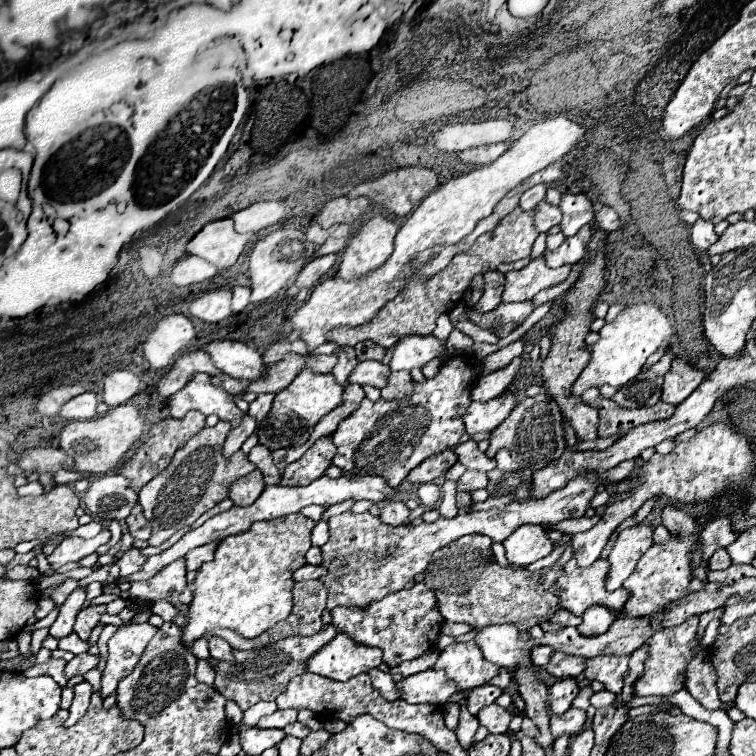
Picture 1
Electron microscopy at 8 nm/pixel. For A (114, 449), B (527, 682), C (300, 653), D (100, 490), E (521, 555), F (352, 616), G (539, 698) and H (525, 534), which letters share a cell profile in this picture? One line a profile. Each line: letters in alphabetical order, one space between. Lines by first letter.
A
B G
C
D
E H
F

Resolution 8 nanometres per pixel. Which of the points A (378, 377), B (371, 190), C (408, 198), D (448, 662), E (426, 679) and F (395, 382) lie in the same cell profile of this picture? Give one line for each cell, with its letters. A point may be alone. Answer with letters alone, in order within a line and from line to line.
A
B C
D
E
F

